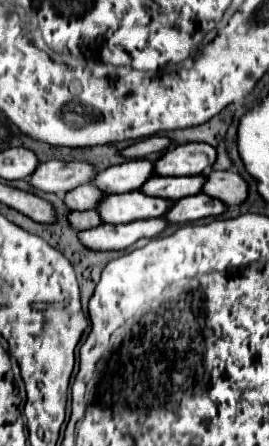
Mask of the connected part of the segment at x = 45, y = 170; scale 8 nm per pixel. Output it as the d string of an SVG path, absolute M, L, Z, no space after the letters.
M50 160L42 162L30 182L34 188L42 192L66 194L82 184L90 184L96 178L96 166L88 162L64 162L64 160Z

